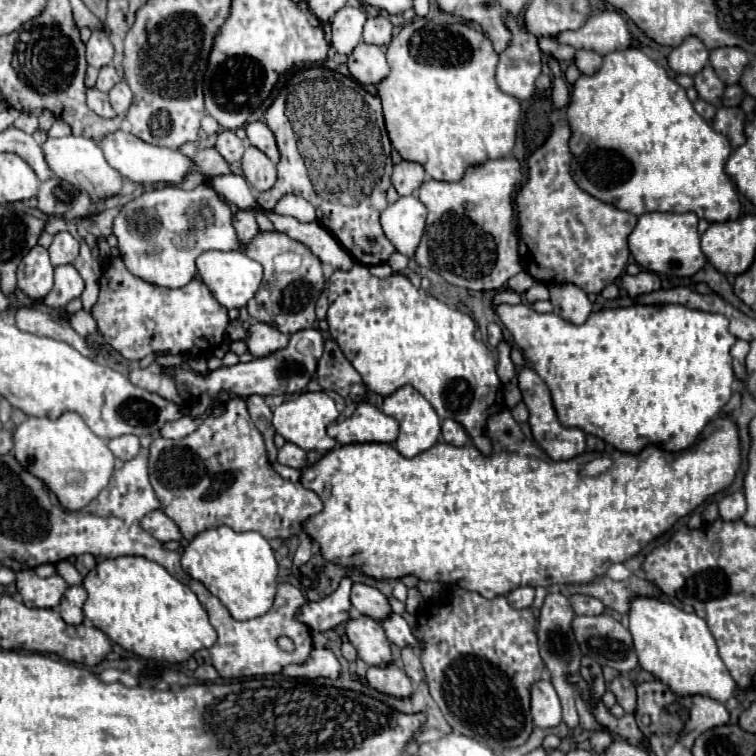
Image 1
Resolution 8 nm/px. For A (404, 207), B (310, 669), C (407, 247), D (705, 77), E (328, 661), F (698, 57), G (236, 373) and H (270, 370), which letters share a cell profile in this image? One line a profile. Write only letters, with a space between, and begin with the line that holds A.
A C
B E
D
F
G H

